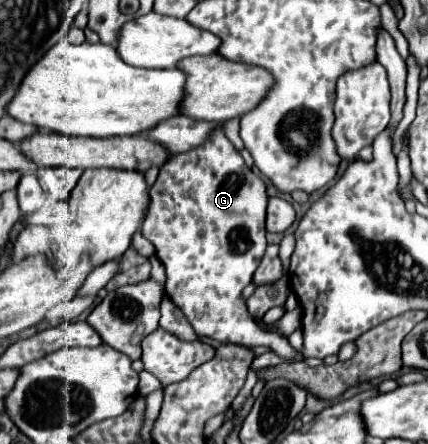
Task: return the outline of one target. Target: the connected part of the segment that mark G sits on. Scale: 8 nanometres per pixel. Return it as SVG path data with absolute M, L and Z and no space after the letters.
M213 129L197 149L169 155L149 195L151 205L141 233L153 243L165 267L167 297L183 311L197 337L249 347L265 345L281 357L301 361L303 355L285 337L267 333L253 321L241 295L267 247L267 191L263 179L243 163L223 129Z

